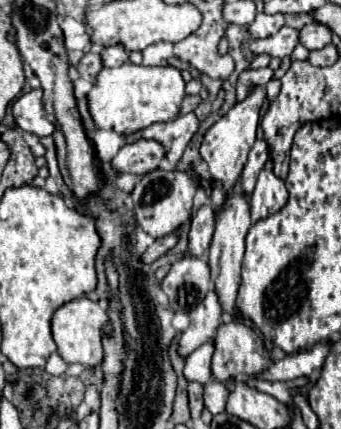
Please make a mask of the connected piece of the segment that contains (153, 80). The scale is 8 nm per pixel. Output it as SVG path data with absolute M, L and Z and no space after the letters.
M131 62L119 68L103 68L87 94L89 114L97 128L131 134L155 122L167 122L179 116L181 100L185 98L185 82L175 66L135 66Z

